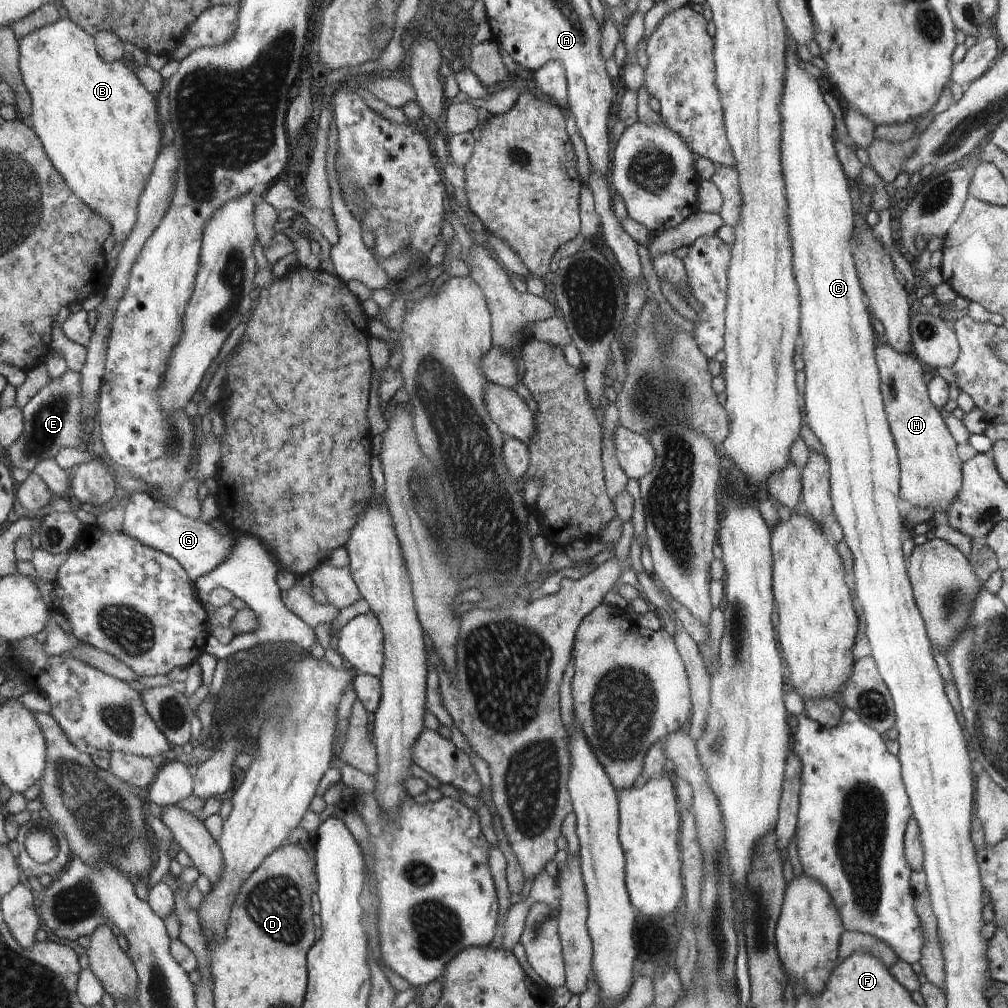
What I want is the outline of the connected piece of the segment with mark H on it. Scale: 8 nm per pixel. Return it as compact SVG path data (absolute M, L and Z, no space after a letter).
M880 342L875 348L875 359L881 380L881 393L888 424L896 445L901 475L899 478L899 493L902 500L910 502L913 507L931 509L937 512L948 512L949 506L954 502L955 496L962 488L963 474L961 471L963 462L956 451L956 441L952 437L941 411L930 400L924 374L919 360L912 352L900 354L890 345Z

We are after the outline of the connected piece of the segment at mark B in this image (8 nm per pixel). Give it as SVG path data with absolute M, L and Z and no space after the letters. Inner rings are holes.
M69 18L39 28L17 41L19 69L32 101L32 128L69 189L110 223L115 246L120 248L137 223L139 198L162 147L163 124L156 111L157 100L138 80L127 59L102 60L95 49L95 38Z

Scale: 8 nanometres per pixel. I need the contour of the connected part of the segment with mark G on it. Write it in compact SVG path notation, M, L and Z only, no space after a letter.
M132 493L126 498L124 505L126 509L122 532L154 550L175 558L193 583L220 566L244 536L236 532L233 526L230 526L231 537L224 536L222 532L212 527L210 522L185 517L175 508L153 499L148 493Z

